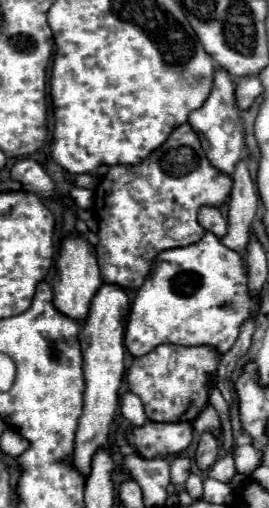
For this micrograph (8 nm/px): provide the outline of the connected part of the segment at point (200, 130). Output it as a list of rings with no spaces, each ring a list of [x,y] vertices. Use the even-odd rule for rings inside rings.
[[[220,67],[216,69],[214,87],[212,87],[208,99],[204,101],[204,105],[200,109],[190,113],[188,123],[200,135],[202,147],[204,147],[210,163],[216,169],[220,169],[222,173],[232,175],[234,165],[242,157],[244,149],[242,149],[242,121],[240,121],[240,111],[236,109],[236,89],[232,89],[232,77],[226,69],[220,69]]]

